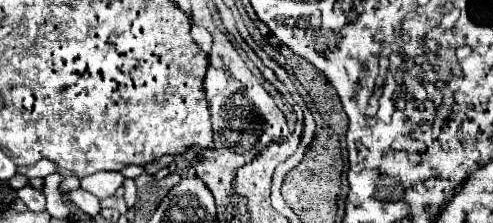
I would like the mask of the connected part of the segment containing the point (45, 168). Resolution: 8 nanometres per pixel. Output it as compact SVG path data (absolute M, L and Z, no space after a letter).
M44 158L44 160L40 160L40 162L32 164L32 166L20 166L16 172L18 174L24 174L28 178L46 178L48 174L58 172L58 164L56 162L52 164L52 160L46 160Z

